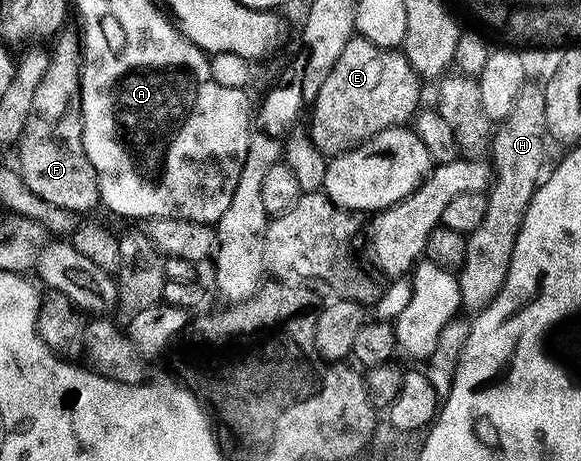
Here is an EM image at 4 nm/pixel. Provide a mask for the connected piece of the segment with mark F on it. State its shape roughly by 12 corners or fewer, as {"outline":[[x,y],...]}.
{"outline":[[54,40],[18,140],[19,176],[76,213],[100,206],[83,144],[81,48]]}

